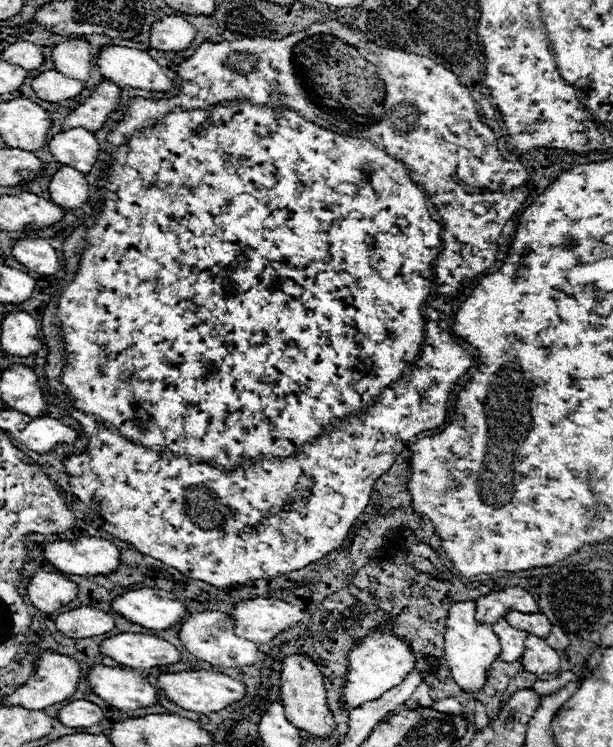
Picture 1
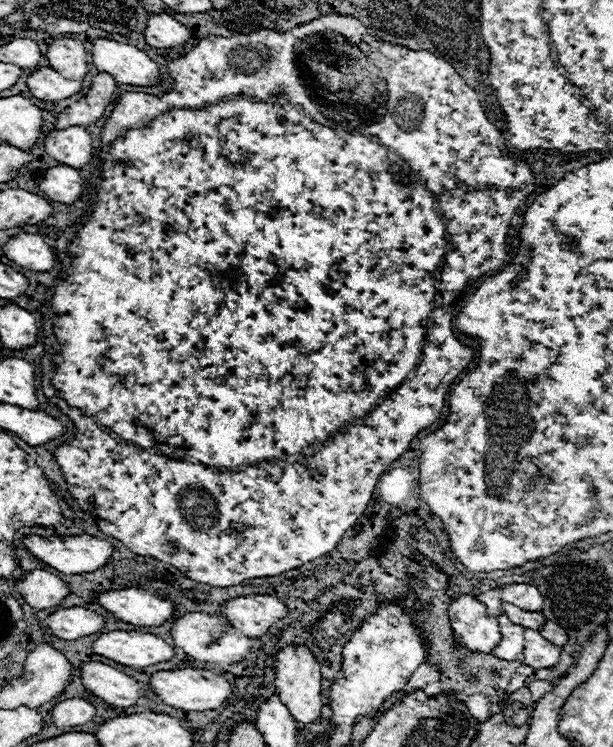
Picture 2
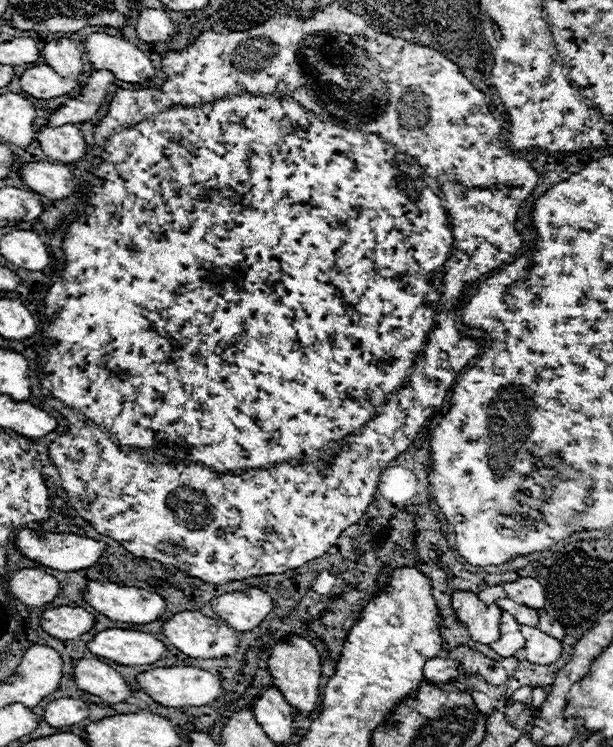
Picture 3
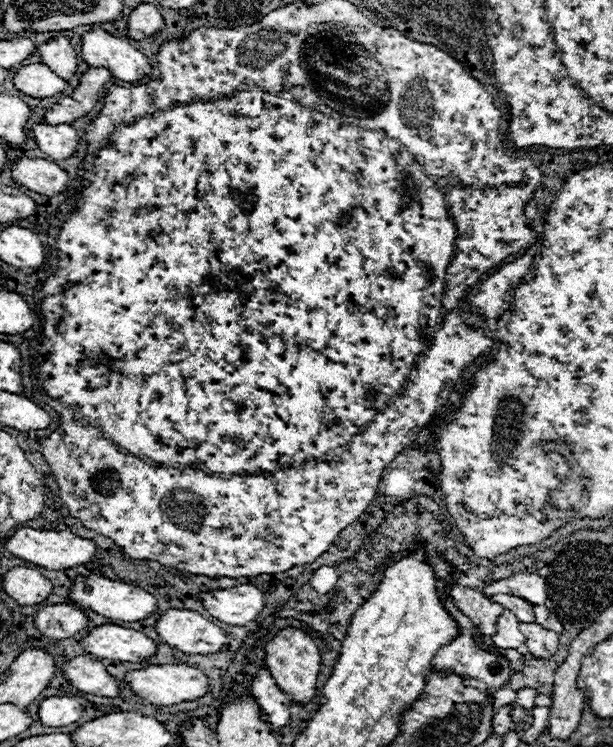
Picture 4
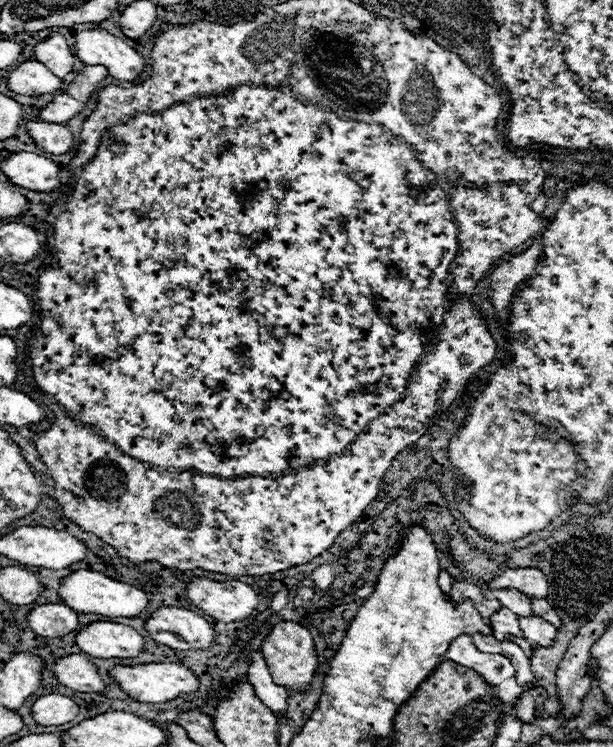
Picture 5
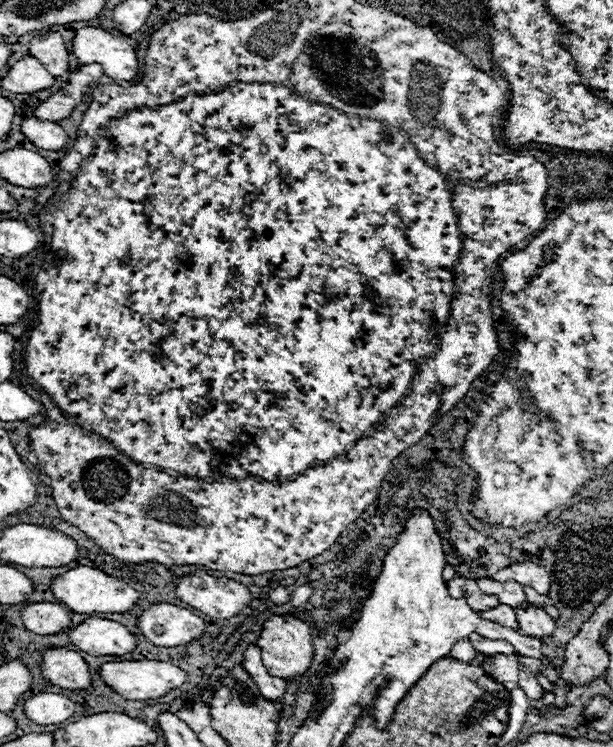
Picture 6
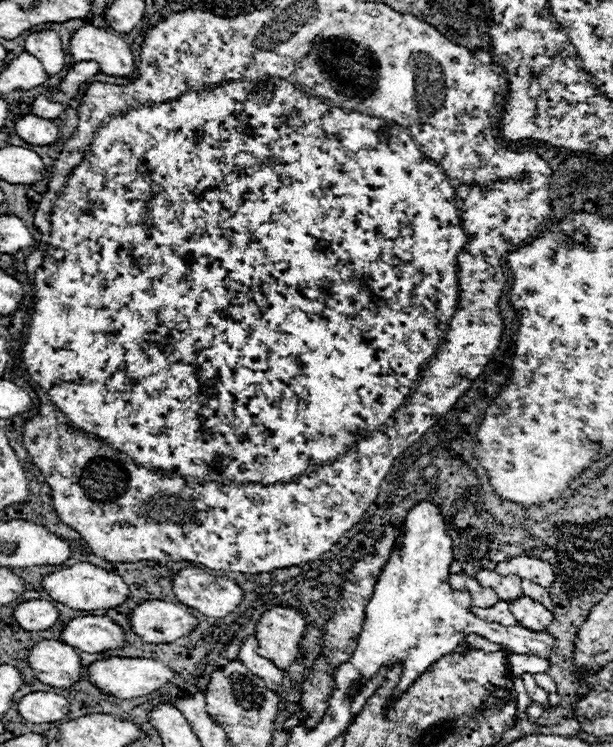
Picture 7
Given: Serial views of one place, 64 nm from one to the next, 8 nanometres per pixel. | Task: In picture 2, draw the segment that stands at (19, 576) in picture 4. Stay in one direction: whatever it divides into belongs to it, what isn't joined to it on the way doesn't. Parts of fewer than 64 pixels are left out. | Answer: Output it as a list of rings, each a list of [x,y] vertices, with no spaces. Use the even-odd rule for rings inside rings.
[[[32,570],[24,576],[24,580],[16,582],[16,590],[36,610],[58,606],[70,594],[68,584],[46,570]]]

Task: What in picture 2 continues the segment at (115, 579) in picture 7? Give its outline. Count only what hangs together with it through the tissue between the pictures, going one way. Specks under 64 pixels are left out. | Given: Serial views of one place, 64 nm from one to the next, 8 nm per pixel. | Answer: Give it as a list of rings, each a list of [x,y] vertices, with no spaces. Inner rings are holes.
[[[112,590],[96,596],[98,604],[118,620],[136,626],[162,626],[174,614],[174,602],[154,590]]]

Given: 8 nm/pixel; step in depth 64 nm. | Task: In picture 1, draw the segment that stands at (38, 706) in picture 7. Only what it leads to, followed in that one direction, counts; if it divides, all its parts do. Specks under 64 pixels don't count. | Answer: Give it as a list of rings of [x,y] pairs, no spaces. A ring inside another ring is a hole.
[[[72,700],[60,710],[58,720],[68,728],[88,728],[88,726],[100,724],[102,720],[106,720],[106,716],[102,708],[94,702]]]

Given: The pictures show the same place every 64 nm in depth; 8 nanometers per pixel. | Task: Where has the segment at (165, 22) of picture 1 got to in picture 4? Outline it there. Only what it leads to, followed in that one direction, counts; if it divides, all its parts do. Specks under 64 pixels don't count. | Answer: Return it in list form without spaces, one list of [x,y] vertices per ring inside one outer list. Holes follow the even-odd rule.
[[[140,4],[132,10],[128,18],[128,36],[134,40],[142,40],[154,36],[164,28],[164,16],[152,4]]]

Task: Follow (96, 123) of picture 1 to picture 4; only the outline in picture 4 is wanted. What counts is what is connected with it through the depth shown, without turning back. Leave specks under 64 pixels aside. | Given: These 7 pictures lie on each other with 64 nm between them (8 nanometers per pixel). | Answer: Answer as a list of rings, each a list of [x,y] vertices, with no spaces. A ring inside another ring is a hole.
[[[88,68],[86,74],[82,74],[80,86],[74,90],[74,94],[66,96],[62,102],[46,110],[46,124],[72,124],[74,120],[86,116],[100,100],[102,90],[110,78],[112,74],[106,68]]]

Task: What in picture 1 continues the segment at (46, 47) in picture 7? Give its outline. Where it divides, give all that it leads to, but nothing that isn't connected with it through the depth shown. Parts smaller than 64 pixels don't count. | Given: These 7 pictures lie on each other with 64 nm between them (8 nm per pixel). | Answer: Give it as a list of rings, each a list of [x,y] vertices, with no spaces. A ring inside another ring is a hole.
[[[84,38],[60,42],[58,46],[54,46],[52,60],[56,70],[60,70],[62,74],[68,74],[70,78],[86,82],[90,76],[92,50]]]

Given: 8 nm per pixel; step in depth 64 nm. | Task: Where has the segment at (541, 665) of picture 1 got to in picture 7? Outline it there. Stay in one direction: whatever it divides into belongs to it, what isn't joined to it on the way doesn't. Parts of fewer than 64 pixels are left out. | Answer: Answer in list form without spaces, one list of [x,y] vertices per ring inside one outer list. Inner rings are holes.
[[[528,596],[518,598],[516,602],[510,602],[508,606],[512,606],[512,614],[516,614],[518,624],[526,630],[544,632],[552,624],[552,612],[548,612],[542,604],[534,602]]]

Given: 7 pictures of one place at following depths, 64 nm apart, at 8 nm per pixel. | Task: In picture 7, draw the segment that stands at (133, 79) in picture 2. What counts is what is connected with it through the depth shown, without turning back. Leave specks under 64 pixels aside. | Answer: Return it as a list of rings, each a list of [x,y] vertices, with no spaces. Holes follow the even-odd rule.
[[[86,24],[70,38],[70,54],[74,62],[94,60],[108,76],[128,78],[136,68],[132,48],[116,34]]]

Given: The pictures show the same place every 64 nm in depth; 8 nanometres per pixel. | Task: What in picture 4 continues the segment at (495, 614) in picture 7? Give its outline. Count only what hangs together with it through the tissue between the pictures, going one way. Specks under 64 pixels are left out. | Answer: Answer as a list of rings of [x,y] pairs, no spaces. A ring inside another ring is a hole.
[[[504,610],[496,622],[496,636],[492,638],[492,644],[498,648],[520,648],[524,644],[524,636],[518,630],[518,624],[516,616]]]

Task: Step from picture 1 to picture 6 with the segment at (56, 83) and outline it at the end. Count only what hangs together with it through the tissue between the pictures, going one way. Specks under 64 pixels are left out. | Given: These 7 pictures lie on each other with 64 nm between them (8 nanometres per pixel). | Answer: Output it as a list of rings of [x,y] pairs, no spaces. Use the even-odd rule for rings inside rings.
[[[24,56],[2,78],[2,88],[14,94],[32,94],[50,88],[54,82],[56,78],[36,58]]]

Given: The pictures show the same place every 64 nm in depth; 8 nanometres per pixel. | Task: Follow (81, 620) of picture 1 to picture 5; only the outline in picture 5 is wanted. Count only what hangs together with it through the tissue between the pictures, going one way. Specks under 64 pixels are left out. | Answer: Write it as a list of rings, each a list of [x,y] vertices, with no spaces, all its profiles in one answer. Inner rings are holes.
[[[42,604],[28,614],[28,626],[44,638],[62,638],[78,628],[78,612],[66,604]]]

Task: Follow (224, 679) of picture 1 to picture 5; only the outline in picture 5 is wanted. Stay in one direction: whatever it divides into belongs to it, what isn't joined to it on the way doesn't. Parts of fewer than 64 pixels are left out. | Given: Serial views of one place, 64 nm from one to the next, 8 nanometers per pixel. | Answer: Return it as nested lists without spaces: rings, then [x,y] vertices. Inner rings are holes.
[[[154,662],[154,664],[138,664],[138,666],[118,666],[112,670],[112,678],[120,684],[120,688],[140,702],[168,702],[178,698],[180,694],[192,694],[200,688],[198,676],[182,664],[172,662]]]

